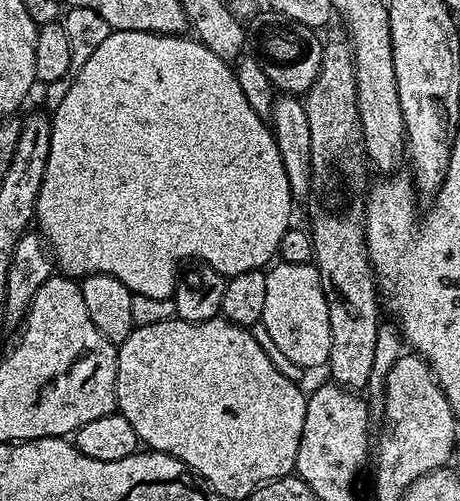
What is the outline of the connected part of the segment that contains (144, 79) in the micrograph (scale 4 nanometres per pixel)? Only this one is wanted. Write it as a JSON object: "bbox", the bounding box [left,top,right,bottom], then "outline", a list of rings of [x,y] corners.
{"bbox":[34,31,294,299],"outline":[[[113,31],[111,35],[106,37],[106,41],[102,41],[102,45],[98,45],[98,49],[94,49],[94,53],[90,53],[90,61],[86,61],[86,65],[82,65],[82,69],[75,72],[70,91],[66,93],[66,97],[63,98],[62,103],[51,112],[50,118],[52,120],[50,157],[46,157],[46,173],[42,173],[42,185],[38,189],[34,223],[38,228],[39,234],[44,236],[48,250],[52,252],[55,266],[63,274],[69,277],[83,277],[85,275],[109,275],[110,277],[118,277],[118,281],[122,281],[122,285],[126,285],[132,291],[133,295],[170,299],[172,298],[172,290],[176,287],[176,277],[178,274],[176,262],[179,259],[208,263],[218,273],[222,273],[226,277],[231,277],[238,273],[258,271],[267,268],[277,258],[280,250],[280,242],[282,241],[282,233],[286,233],[290,224],[293,222],[292,206],[294,206],[290,181],[286,177],[285,167],[282,166],[282,153],[278,153],[278,145],[272,136],[271,126],[262,117],[258,117],[258,113],[254,113],[254,109],[250,109],[250,101],[246,101],[246,96],[242,93],[242,85],[238,85],[235,70],[225,60],[214,57],[214,53],[210,53],[210,49],[206,49],[195,38],[185,37],[184,35],[155,35],[154,33],[146,33],[145,31]]]}

